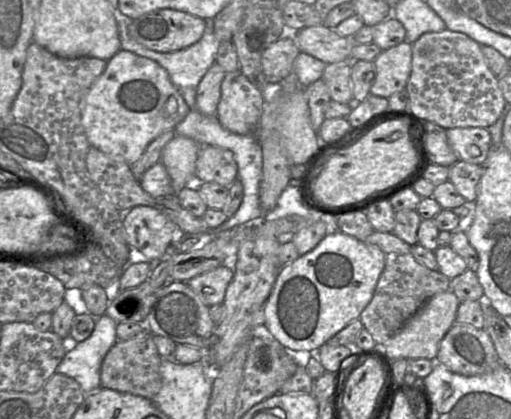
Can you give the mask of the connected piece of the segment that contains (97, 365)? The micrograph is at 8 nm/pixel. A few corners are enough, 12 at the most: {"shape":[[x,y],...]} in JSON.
{"shape":[[107,315],[68,351],[56,372],[85,394],[100,386],[100,369],[117,342]]}

